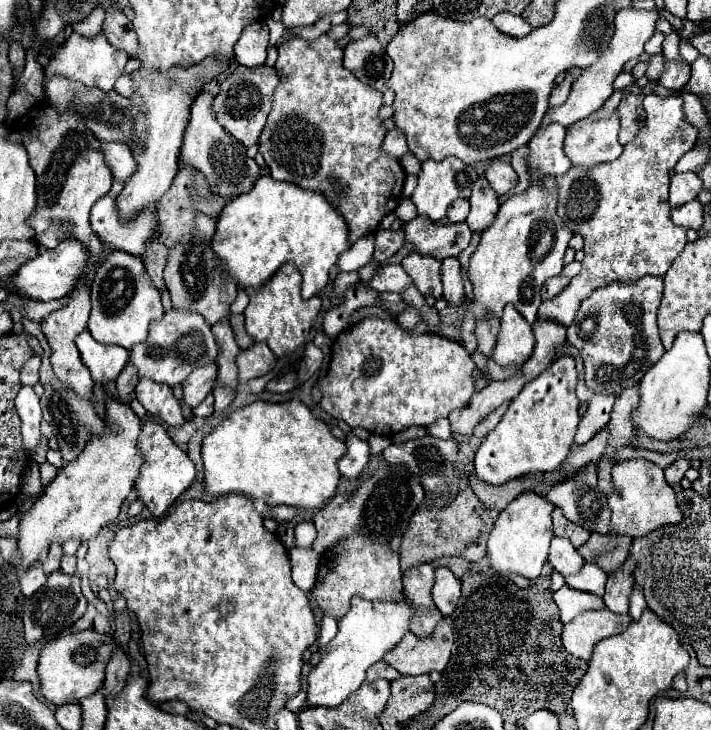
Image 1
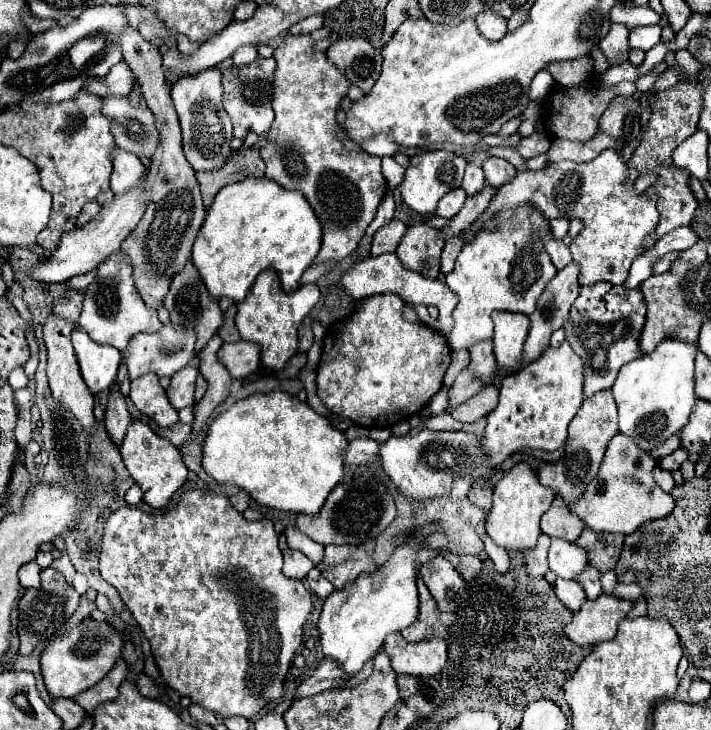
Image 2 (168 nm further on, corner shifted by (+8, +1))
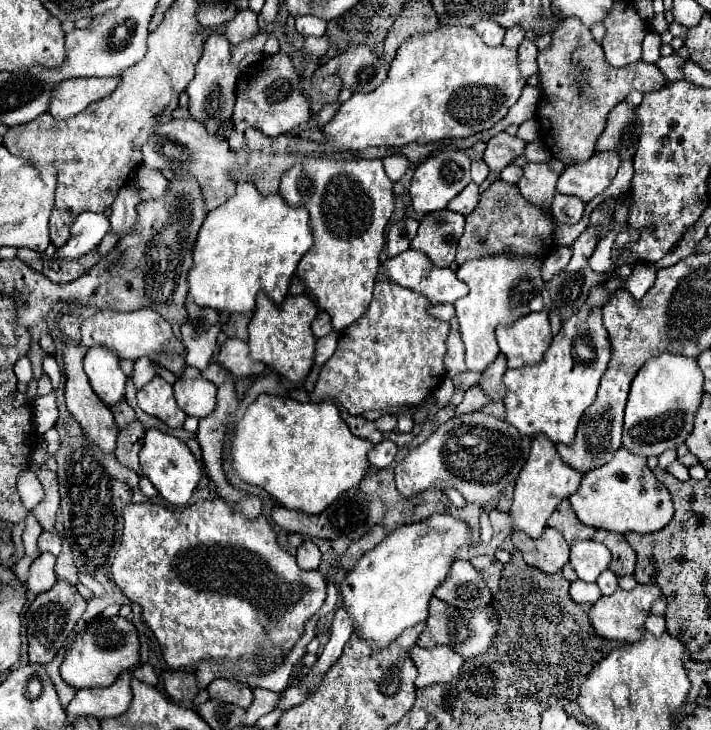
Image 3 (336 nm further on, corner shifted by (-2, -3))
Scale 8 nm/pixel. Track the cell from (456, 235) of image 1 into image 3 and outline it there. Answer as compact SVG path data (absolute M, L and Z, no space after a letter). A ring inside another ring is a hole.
M500 132L488 140L484 162L490 166L490 172L494 178L500 178L500 172L504 166L508 166L512 160L516 160L524 152L524 140L518 136L510 136L506 132Z

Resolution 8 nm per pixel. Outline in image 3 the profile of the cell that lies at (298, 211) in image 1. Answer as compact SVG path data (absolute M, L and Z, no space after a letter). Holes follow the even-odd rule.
M238 182L236 192L220 204L216 210L210 210L200 226L194 250L192 250L192 268L188 270L188 296L192 296L198 306L208 306L218 312L252 312L256 294L262 290L270 296L272 302L282 302L288 294L290 278L296 272L296 266L314 244L310 236L310 222L304 206L284 206L282 196L262 196L252 182Z

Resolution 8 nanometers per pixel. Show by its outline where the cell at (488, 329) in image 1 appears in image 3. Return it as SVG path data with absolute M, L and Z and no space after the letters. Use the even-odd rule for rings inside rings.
M500 354L484 372L480 378L480 388L492 398L492 400L504 400L506 386L502 382L502 376L506 372L506 356Z

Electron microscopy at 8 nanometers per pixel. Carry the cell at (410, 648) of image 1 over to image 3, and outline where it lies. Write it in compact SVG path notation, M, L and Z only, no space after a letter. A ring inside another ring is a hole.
M412 646L410 656L418 668L416 688L432 686L432 684L446 684L458 678L462 656L450 650L448 646L434 646L434 648L420 648Z

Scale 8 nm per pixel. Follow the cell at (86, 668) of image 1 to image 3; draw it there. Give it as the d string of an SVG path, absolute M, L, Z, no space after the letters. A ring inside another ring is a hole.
M112 616L92 622L86 628L86 632L76 638L74 646L68 650L60 666L60 674L76 690L110 686L122 672L138 666L138 662L140 662L140 640L136 626L122 616Z

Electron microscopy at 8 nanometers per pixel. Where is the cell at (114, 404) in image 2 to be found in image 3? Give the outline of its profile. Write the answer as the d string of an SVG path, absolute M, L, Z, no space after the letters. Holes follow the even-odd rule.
M132 422L130 428L120 430L118 434L118 446L114 456L118 458L120 464L124 464L126 468L130 468L132 472L140 472L140 462L138 462L138 452L144 444L144 430L140 426L140 422Z

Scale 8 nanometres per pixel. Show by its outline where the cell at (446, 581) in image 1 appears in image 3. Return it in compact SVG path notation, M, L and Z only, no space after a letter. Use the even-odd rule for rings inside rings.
M456 560L450 574L434 592L436 598L460 610L474 610L490 602L490 590L486 580L468 560Z

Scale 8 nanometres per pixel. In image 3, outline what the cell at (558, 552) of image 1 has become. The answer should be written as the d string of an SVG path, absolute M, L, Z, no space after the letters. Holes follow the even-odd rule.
M582 540L570 546L570 564L584 582L596 582L598 574L610 566L610 550L596 540Z

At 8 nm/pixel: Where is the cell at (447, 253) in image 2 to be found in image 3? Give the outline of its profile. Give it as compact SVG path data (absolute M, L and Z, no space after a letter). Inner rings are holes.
M496 180L482 192L476 210L470 216L466 216L466 228L458 242L456 262L464 264L470 258L496 254L514 254L518 258L522 256L546 258L554 248L556 248L554 224L550 216L542 208L530 204L520 194L516 184Z

